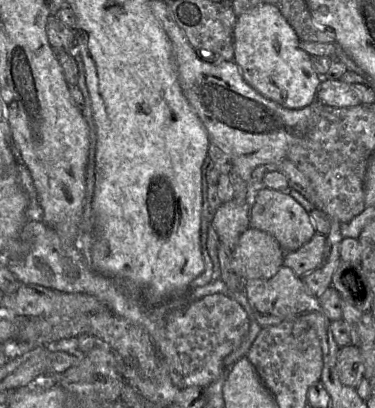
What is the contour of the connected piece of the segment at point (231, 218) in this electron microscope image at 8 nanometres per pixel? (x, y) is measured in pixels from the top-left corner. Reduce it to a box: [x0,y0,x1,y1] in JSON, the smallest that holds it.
[212,200,249,248]

